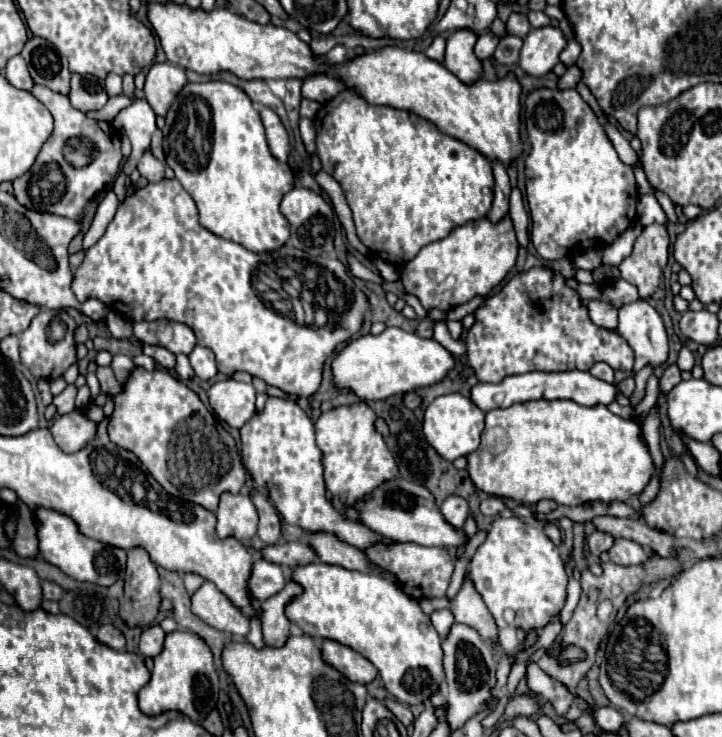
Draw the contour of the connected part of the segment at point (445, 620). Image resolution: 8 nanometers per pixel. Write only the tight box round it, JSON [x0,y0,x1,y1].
[430,610,454,640]

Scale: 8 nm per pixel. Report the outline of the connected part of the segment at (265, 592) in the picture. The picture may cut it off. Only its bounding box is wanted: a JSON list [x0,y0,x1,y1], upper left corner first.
[248,558,286,604]

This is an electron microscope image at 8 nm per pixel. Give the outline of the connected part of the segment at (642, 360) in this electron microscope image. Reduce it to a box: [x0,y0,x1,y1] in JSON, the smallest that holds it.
[618,300,668,372]

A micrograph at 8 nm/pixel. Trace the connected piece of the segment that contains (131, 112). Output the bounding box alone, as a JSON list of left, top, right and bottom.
[110,100,156,186]

